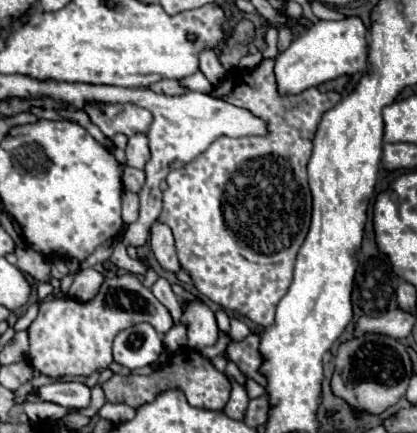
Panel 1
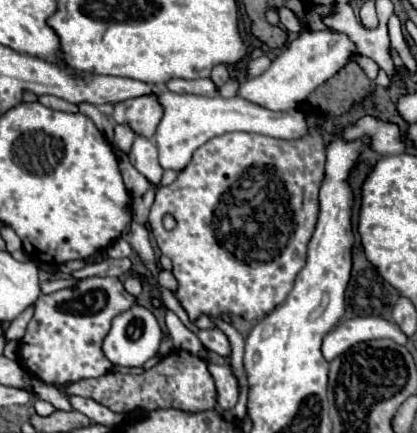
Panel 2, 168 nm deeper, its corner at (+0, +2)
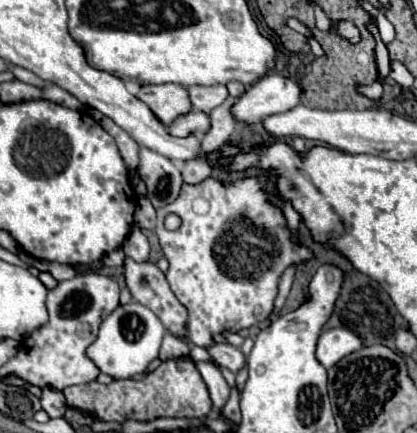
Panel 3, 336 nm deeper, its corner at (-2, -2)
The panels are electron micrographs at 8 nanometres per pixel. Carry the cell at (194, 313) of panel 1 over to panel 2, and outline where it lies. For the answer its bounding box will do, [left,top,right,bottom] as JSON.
[198,329,230,357]

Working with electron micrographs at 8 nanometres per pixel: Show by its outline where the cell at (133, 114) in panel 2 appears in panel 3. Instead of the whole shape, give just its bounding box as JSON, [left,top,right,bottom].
[136,83,192,127]

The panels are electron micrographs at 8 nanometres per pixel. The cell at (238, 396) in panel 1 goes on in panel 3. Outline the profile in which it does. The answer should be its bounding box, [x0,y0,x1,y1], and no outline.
[196,363,230,409]

